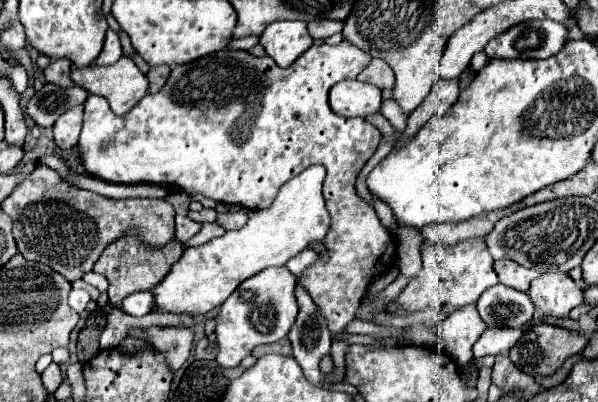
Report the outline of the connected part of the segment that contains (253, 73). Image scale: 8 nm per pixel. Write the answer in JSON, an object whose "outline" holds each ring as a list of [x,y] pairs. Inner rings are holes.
{"outline":[[[347,40],[337,46],[311,46],[287,68],[277,66],[271,56],[257,58],[245,50],[231,50],[225,46],[215,54],[175,66],[167,84],[157,94],[147,94],[123,118],[111,112],[103,96],[89,96],[77,148],[85,170],[99,180],[113,184],[177,184],[177,188],[187,194],[201,194],[223,204],[241,204],[251,210],[271,206],[279,188],[291,180],[291,176],[297,176],[313,164],[323,164],[326,181],[322,193],[331,214],[331,228],[323,244],[329,256],[317,258],[317,262],[301,274],[301,284],[327,318],[329,330],[337,334],[355,318],[369,282],[389,272],[397,258],[395,238],[381,226],[373,206],[355,192],[355,178],[375,154],[381,134],[365,118],[343,118],[333,114],[327,102],[327,92],[333,84],[357,78],[365,66],[365,52]]]}

